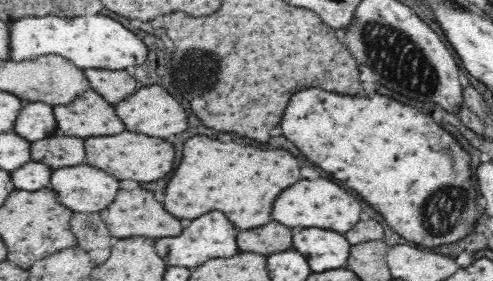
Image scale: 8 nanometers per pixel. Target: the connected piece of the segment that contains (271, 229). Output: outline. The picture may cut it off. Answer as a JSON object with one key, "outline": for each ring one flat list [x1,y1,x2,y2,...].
{"outline":[[271,221,263,227,241,231,237,235,237,243,241,251,253,251,261,255,279,253,281,249,291,249,291,229]]}

